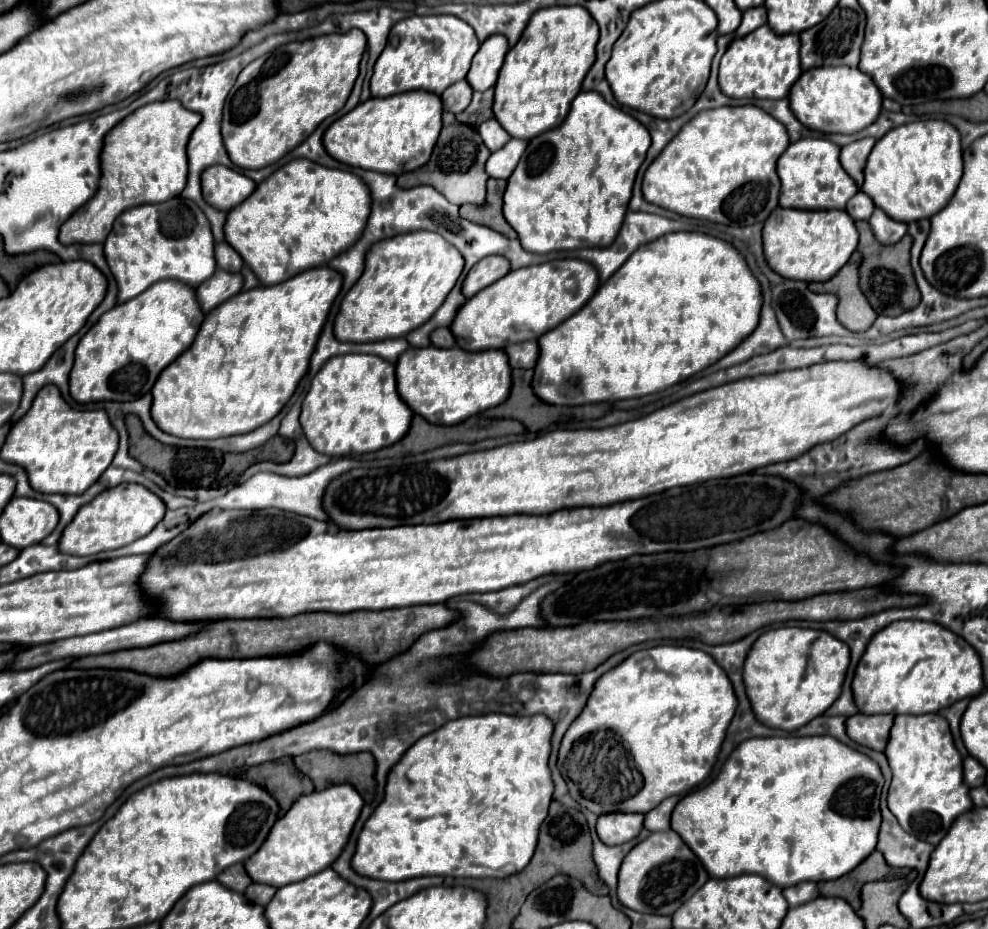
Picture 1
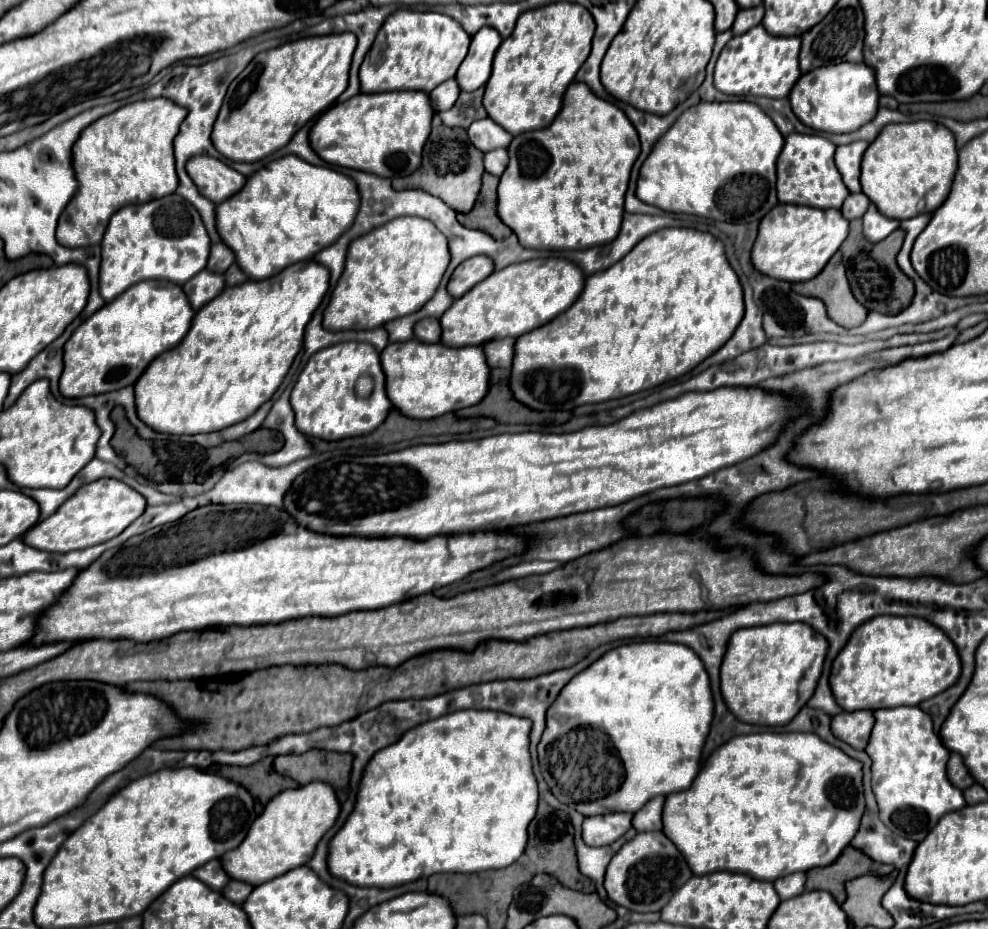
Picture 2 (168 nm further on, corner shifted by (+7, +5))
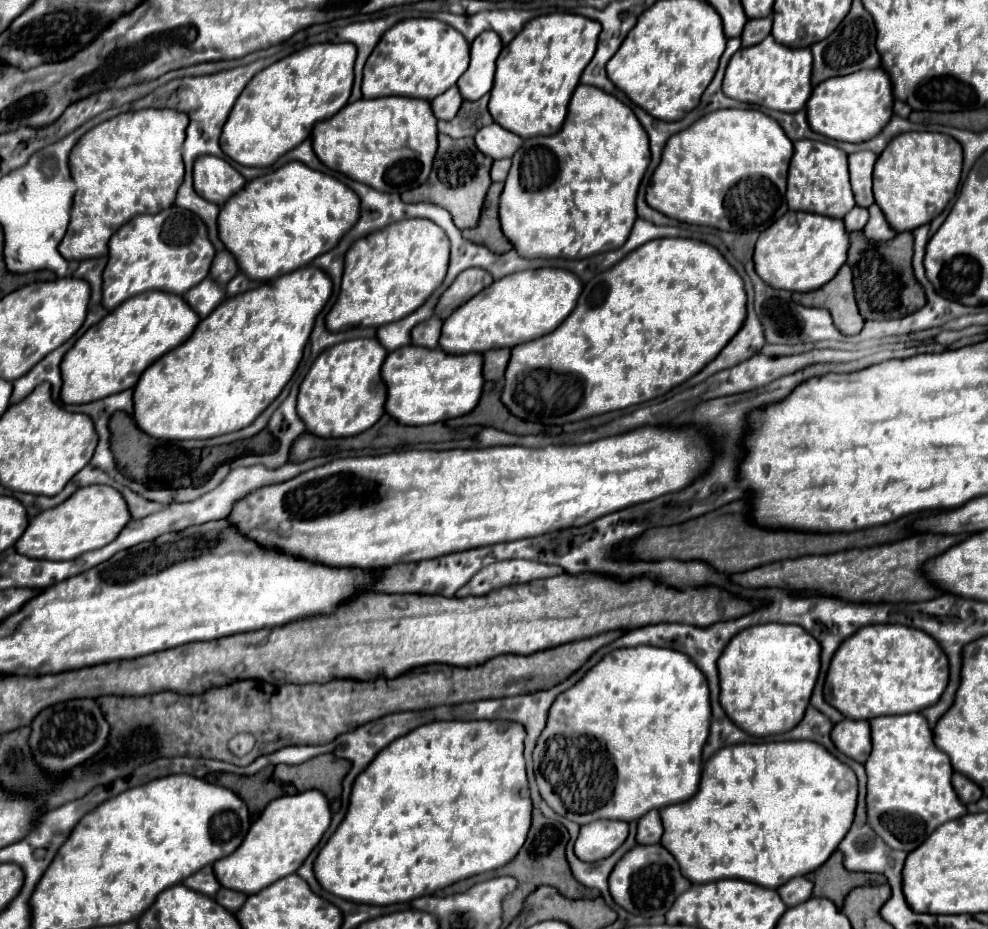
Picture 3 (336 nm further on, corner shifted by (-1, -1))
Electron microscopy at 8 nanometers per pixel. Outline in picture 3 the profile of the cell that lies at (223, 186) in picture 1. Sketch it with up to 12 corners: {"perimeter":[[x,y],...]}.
{"perimeter":[[224,158],[194,164],[194,190],[222,206],[244,184]]}

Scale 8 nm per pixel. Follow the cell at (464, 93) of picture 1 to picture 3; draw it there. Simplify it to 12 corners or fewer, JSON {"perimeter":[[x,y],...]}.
{"perimeter":[[452,86],[436,96],[432,112],[438,120],[452,120],[462,96]]}

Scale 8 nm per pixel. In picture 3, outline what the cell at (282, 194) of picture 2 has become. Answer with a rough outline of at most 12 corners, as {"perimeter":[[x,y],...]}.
{"perimeter":[[290,162],[220,206],[238,268],[270,280],[332,250],[358,196]]}

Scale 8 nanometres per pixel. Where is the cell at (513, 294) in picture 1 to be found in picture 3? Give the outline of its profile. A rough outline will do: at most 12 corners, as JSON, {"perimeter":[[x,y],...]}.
{"perimeter":[[576,274],[504,276],[442,326],[448,354],[484,354],[560,326]]}

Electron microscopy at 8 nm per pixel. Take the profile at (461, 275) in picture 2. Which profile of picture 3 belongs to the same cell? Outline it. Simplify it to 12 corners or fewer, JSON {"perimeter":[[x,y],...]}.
{"perimeter":[[482,268],[464,270],[438,298],[434,314],[446,320],[492,284]]}

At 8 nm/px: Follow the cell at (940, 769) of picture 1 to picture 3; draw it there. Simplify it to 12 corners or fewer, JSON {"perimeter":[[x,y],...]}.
{"perimeter":[[924,716],[870,720],[868,824],[910,852],[966,814]]}

